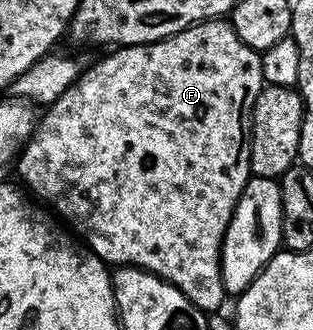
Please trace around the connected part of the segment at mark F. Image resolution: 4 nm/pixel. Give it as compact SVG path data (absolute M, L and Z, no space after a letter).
M212 20L199 22L196 26L190 26L173 36L163 38L160 42L150 42L144 46L120 46L104 54L107 55L100 62L95 62L92 66L90 63L80 74L79 79L56 102L46 107L47 115L44 118L42 115L30 138L23 143L17 154L19 174L24 182L22 185L36 199L44 198L48 202L46 203L48 207L55 206L54 213L86 243L104 264L110 264L115 268L136 266L142 270L148 270L150 274L156 274L158 278L163 278L169 284L176 286L197 309L204 312L218 311L220 309L218 306L222 304L223 298L225 299L219 263L223 237L229 228L229 220L233 216L237 200L247 181L253 177L251 173L251 117L257 96L265 85L260 51L246 46L241 36L237 36L230 21Z

